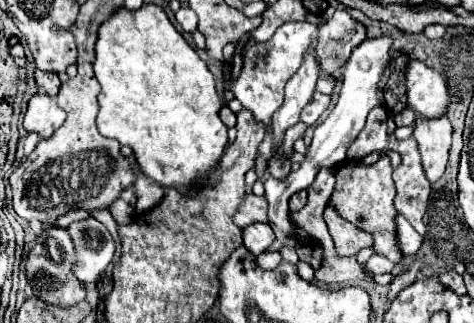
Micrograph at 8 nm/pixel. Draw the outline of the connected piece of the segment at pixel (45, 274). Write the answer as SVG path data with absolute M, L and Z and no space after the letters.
M52 223L44 225L42 233L36 237L34 247L30 249L26 259L26 279L32 283L34 295L44 303L56 305L56 307L70 307L84 301L86 289L72 273L74 261L76 261L76 251L68 231L64 227L54 227Z

